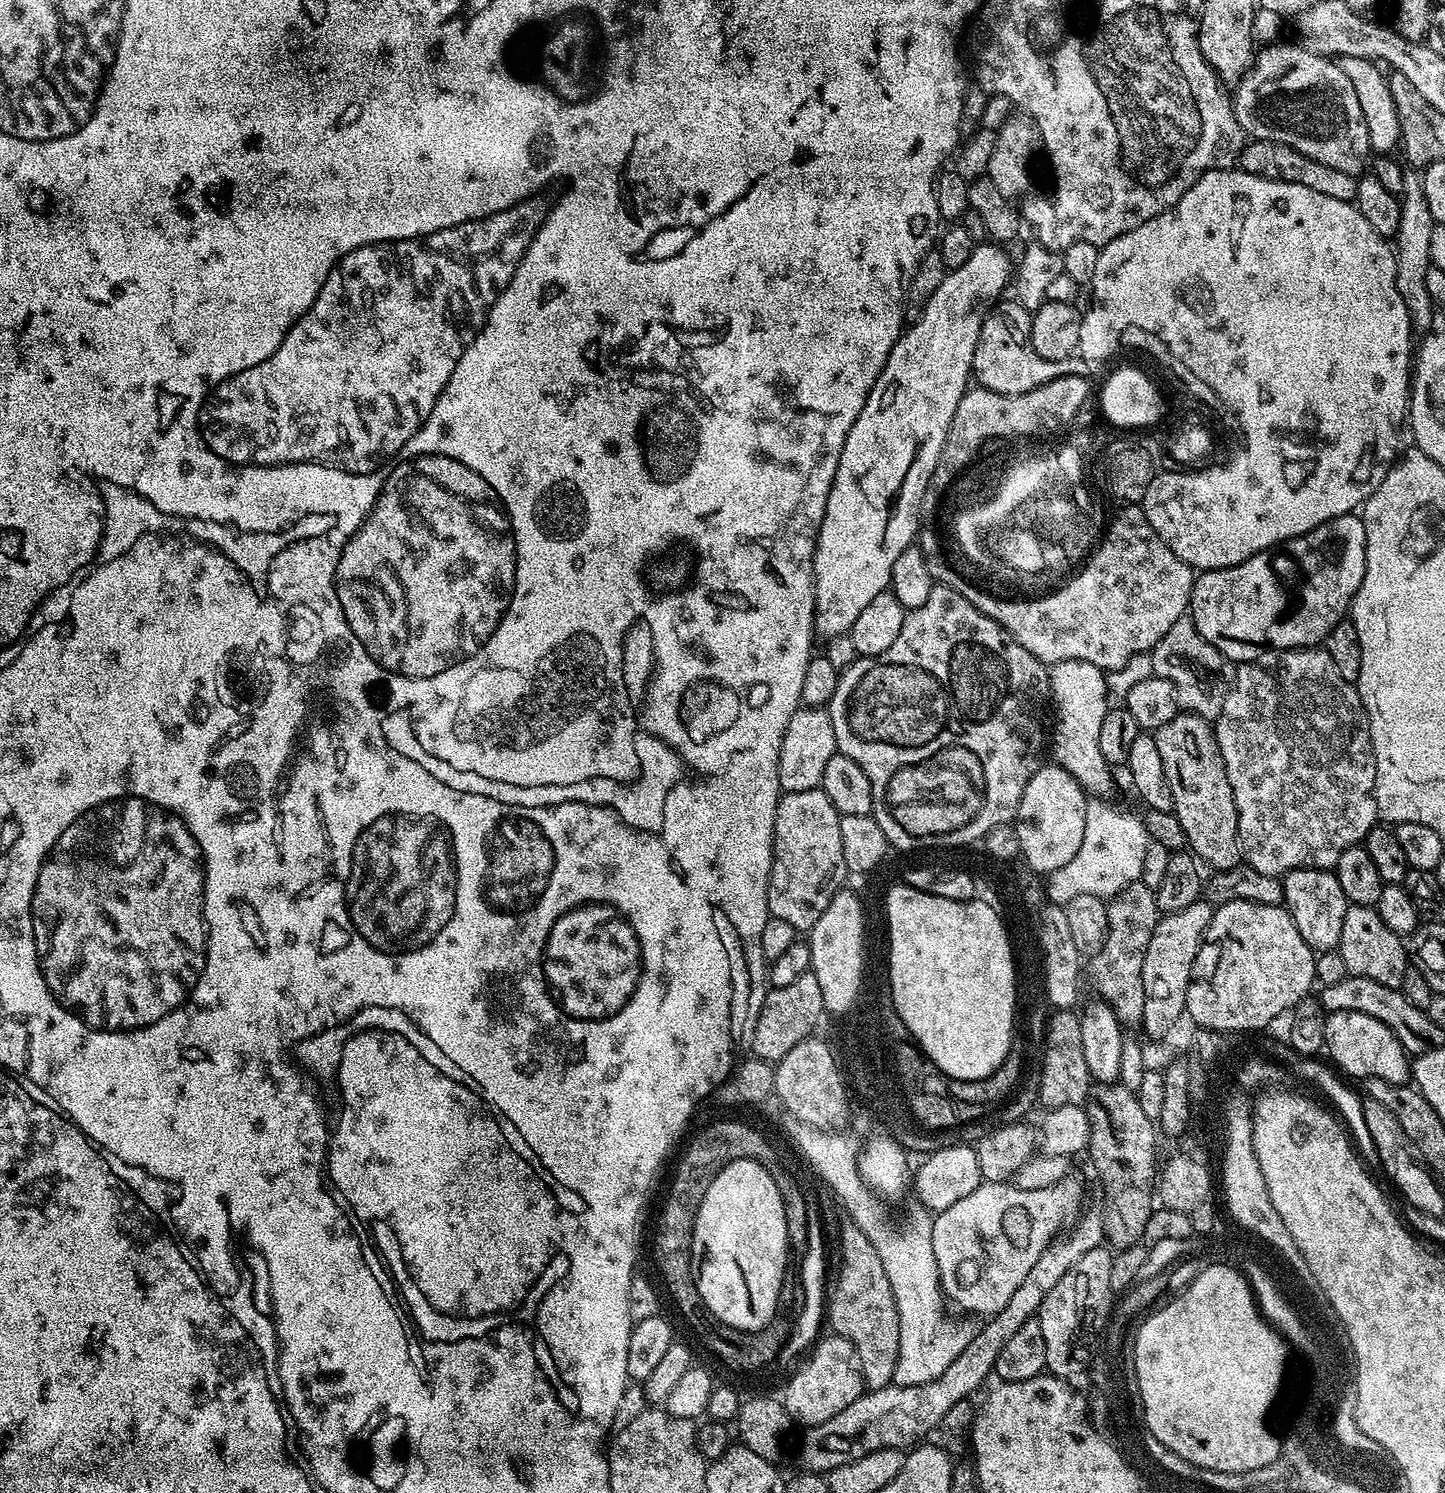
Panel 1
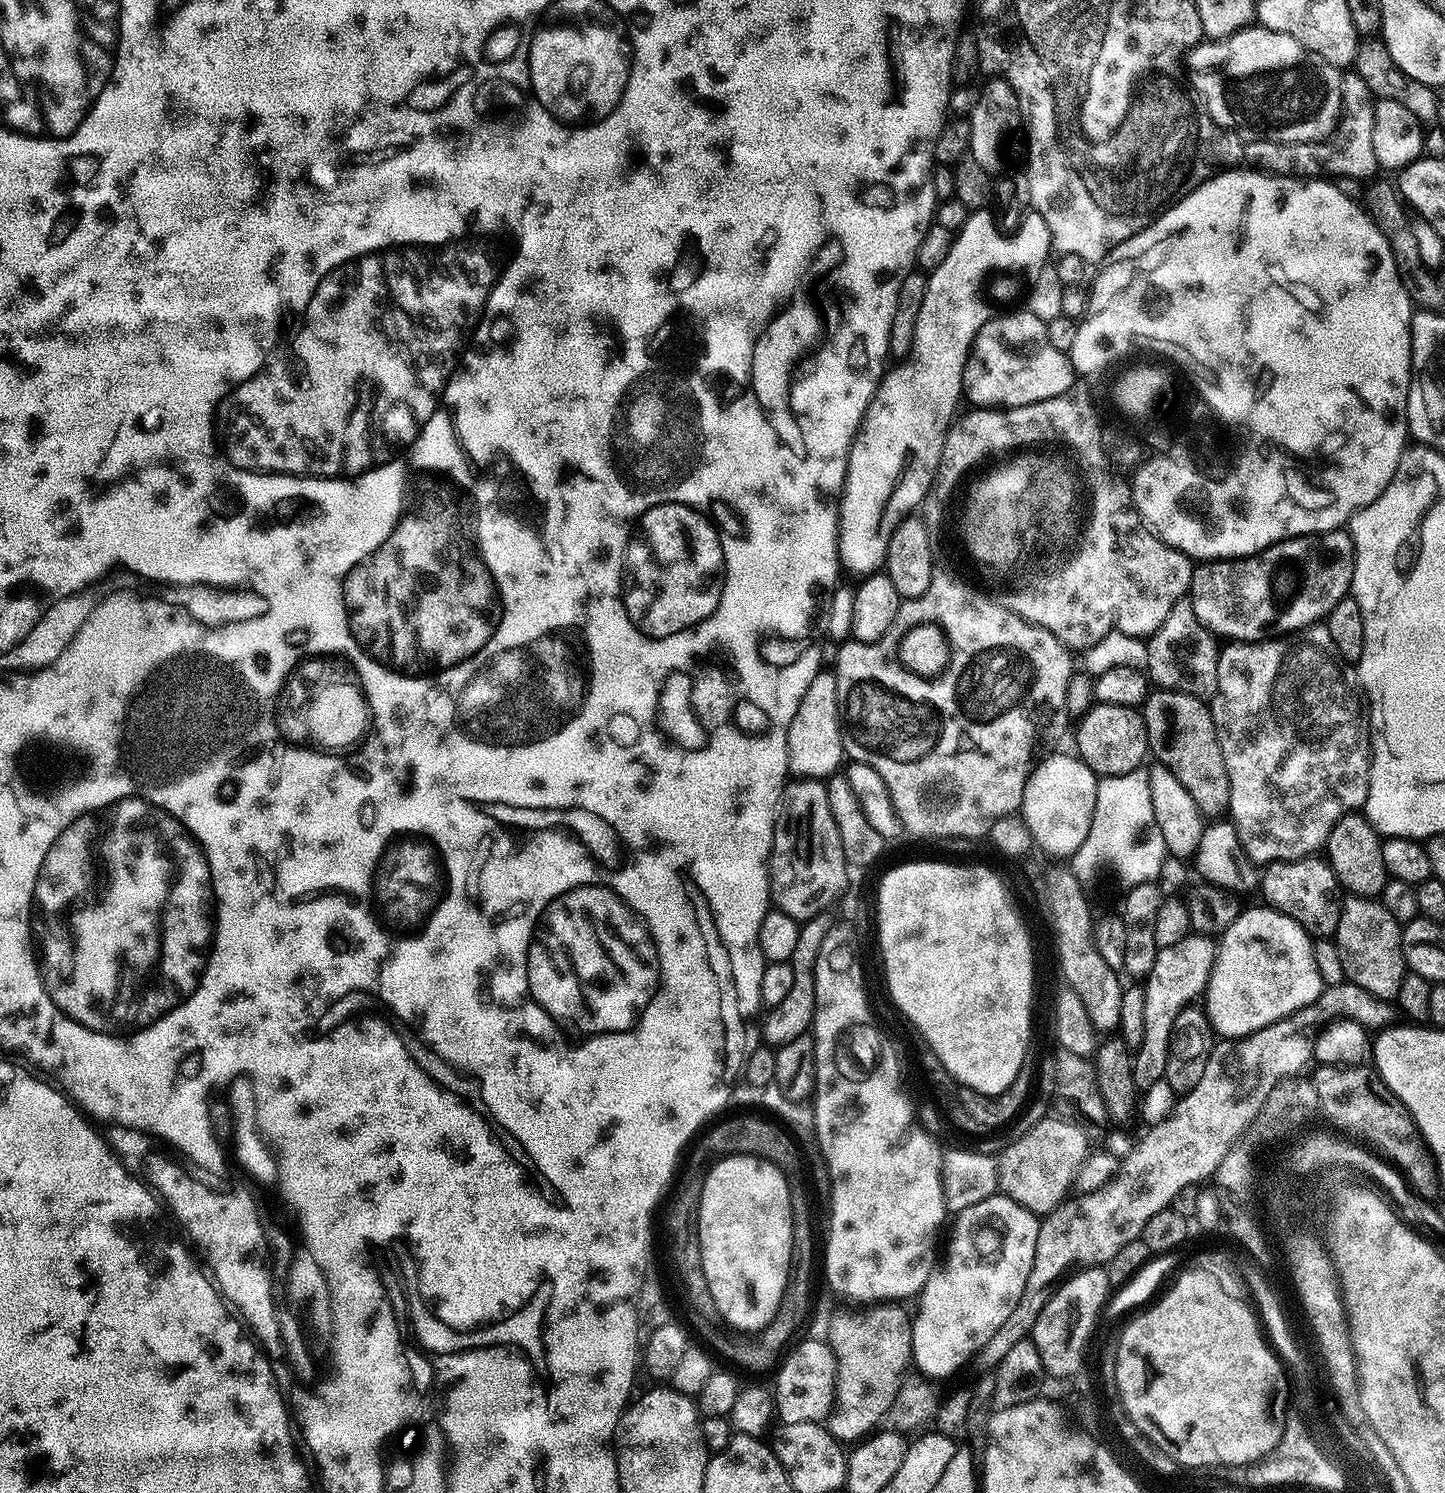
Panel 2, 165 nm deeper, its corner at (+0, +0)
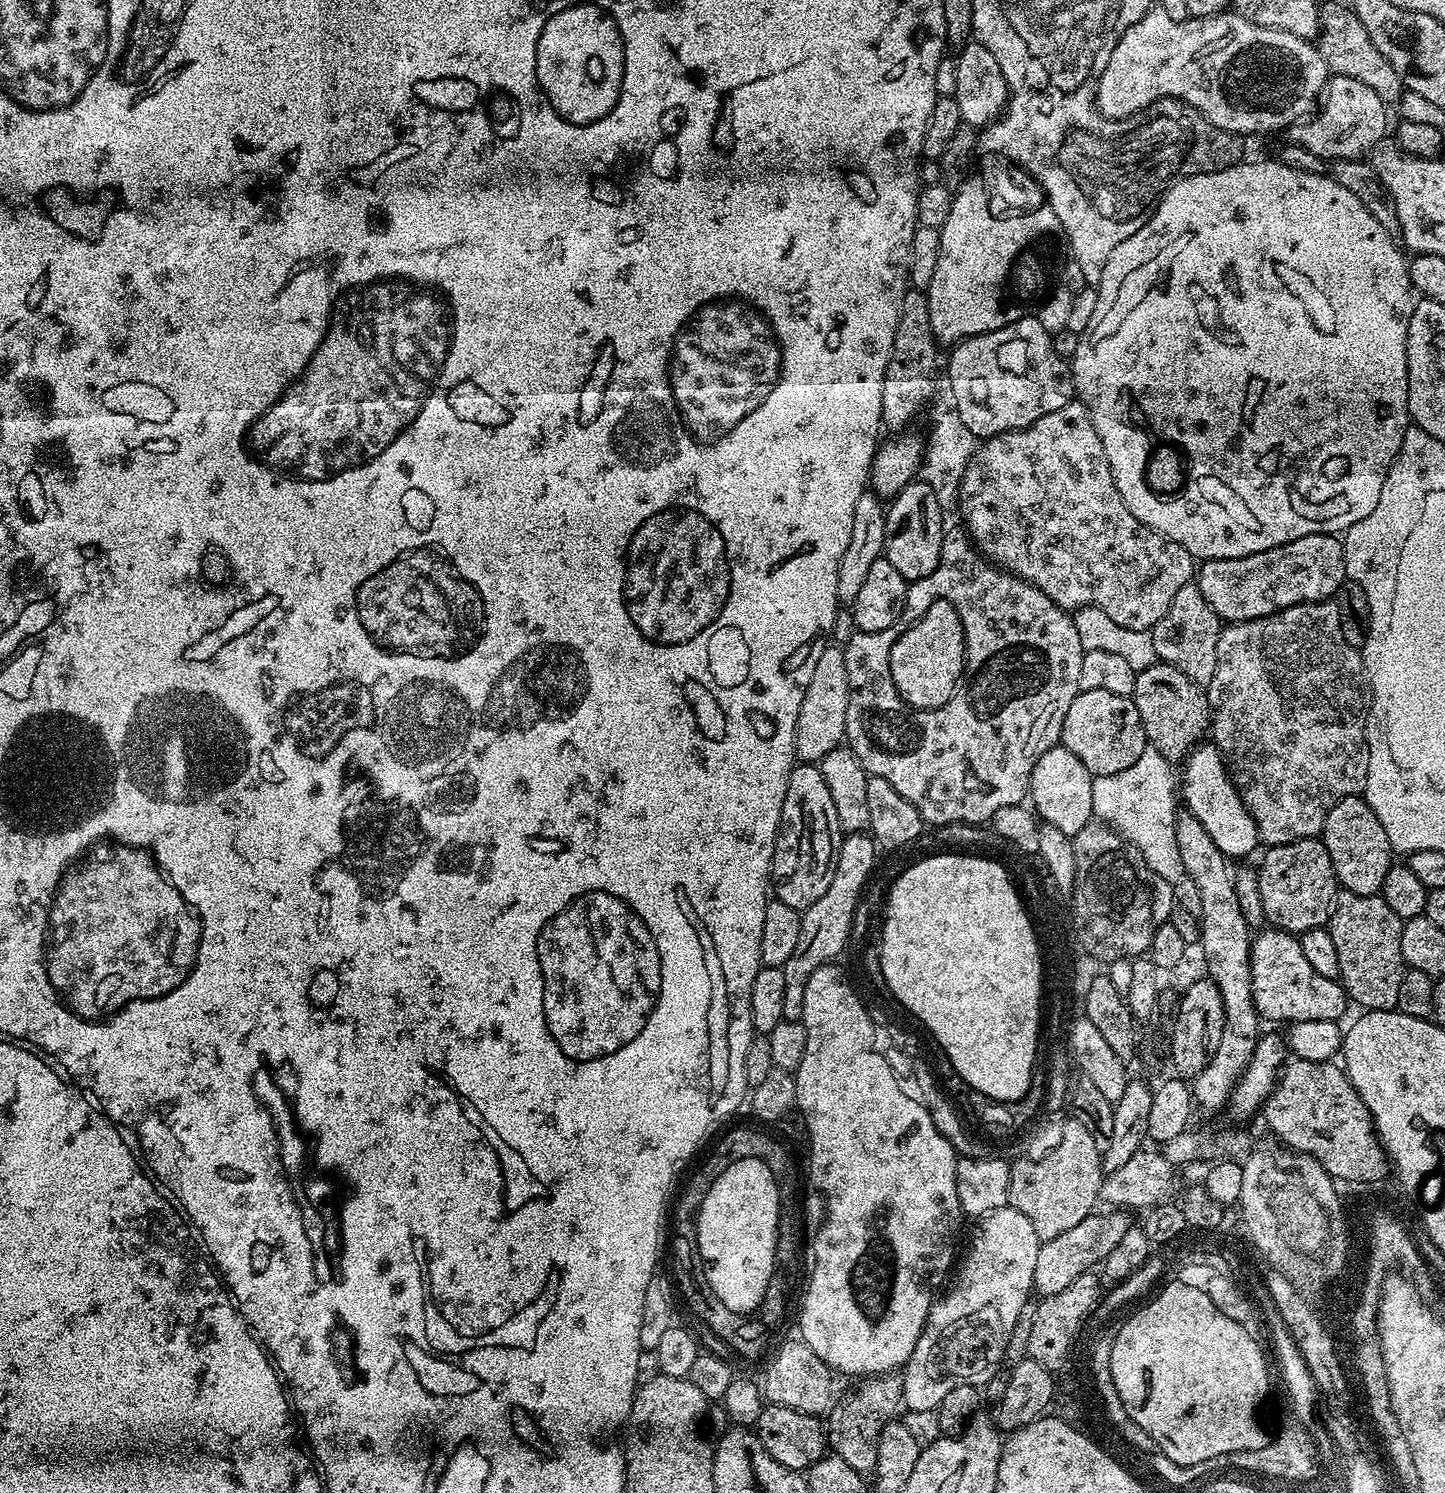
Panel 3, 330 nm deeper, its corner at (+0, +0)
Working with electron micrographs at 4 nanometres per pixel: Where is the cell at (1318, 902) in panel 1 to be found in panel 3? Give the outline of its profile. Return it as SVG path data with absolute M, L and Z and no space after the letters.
M1323 839L1295 840L1289 844L1273 844L1264 861L1258 864L1260 874L1260 908L1267 923L1284 932L1299 934L1327 925L1332 918L1338 885L1330 854Z

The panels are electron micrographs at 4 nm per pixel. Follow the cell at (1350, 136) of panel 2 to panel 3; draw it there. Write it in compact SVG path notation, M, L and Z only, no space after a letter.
M1333 75L1324 89L1322 100L1319 111L1307 122L1295 125L1290 132L1291 139L1311 154L1327 162L1358 160L1367 157L1376 143L1385 139L1389 109L1383 98L1374 94L1370 86L1358 82L1358 78Z

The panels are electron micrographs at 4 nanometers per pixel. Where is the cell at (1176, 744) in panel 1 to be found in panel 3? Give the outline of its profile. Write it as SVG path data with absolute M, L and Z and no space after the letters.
M1159 662L1150 665L1136 673L1136 685L1131 697L1142 718L1145 741L1169 762L1183 761L1190 750L1205 739L1210 728L1208 694L1201 685L1186 678L1182 670Z

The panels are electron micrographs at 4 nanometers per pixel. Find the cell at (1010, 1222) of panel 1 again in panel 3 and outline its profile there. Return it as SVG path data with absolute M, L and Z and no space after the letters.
M1011 1206L999 1208L988 1213L979 1221L976 1233L968 1244L968 1253L964 1256L964 1265L960 1268L960 1277L956 1280L956 1289L949 1296L935 1301L928 1315L924 1332L914 1346L914 1354L902 1372L904 1382L903 1407L911 1412L936 1411L937 1406L954 1390L954 1386L974 1386L980 1388L992 1380L1008 1343L1012 1340L1012 1331L1028 1304L1028 1295L1033 1295L1034 1266L1038 1262L1038 1250L1041 1241L1030 1226L1030 1218Z

